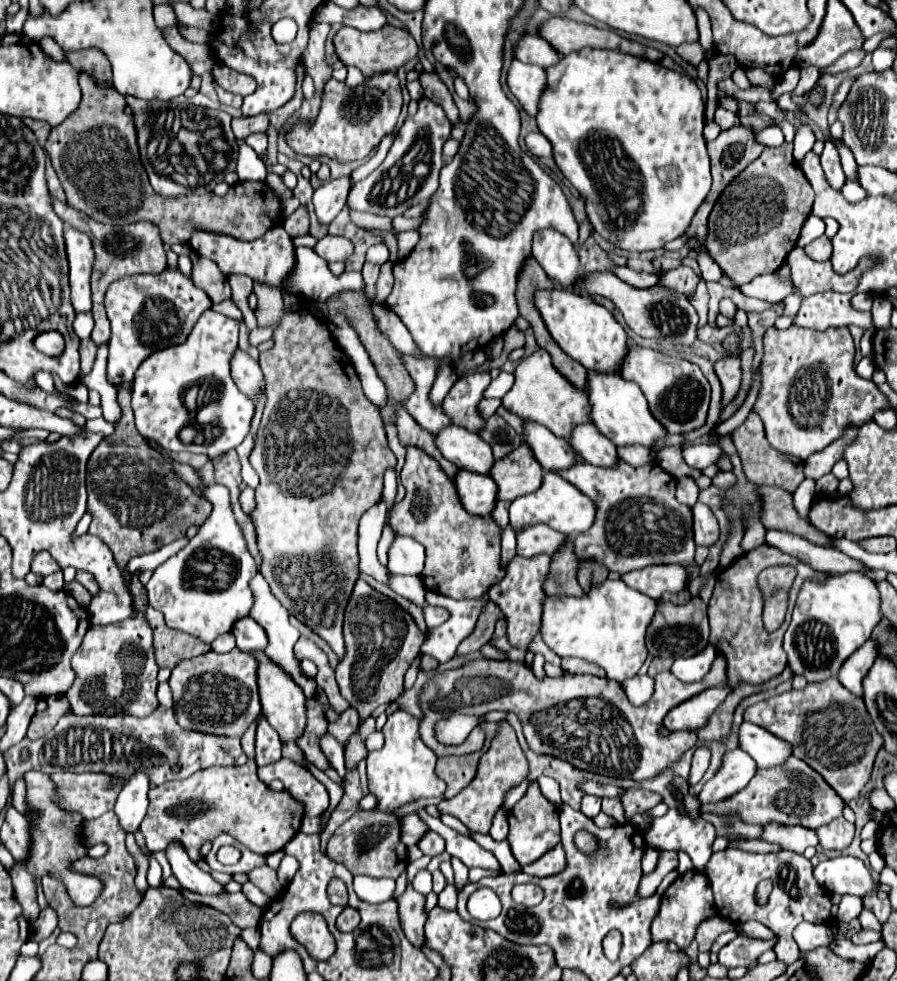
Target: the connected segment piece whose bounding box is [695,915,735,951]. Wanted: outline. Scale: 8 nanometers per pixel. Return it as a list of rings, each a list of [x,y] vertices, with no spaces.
[[[715,915],[709,921],[703,921],[703,925],[699,925],[697,937],[695,937],[695,941],[699,943],[699,951],[709,951],[711,945],[713,945],[713,941],[723,931],[729,931],[729,929],[735,929],[735,923],[729,921],[727,917],[721,917],[721,915]]]

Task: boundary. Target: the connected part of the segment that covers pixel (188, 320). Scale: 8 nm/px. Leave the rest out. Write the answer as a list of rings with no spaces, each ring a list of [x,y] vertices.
[[[165,269],[159,275],[131,275],[113,281],[105,293],[105,309],[111,321],[107,357],[107,381],[119,385],[131,381],[137,367],[153,351],[185,341],[195,321],[211,307],[205,291],[197,289],[179,269]]]

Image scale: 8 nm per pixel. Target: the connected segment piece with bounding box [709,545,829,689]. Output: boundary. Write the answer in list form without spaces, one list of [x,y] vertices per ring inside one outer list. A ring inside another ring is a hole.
[[[761,545],[761,547],[741,555],[739,559],[735,559],[727,569],[723,569],[717,575],[713,597],[709,601],[709,625],[711,625],[709,643],[727,661],[727,681],[729,681],[731,689],[735,689],[739,683],[763,685],[763,683],[767,683],[773,677],[783,673],[783,669],[787,665],[787,657],[785,657],[785,651],[781,647],[781,641],[783,641],[785,629],[789,627],[797,593],[799,593],[803,581],[825,581],[825,577],[829,577],[829,573],[819,573],[819,571],[811,569],[809,565],[797,561],[795,557],[791,557],[787,553],[781,553],[779,549],[773,549],[771,545]],[[773,565],[795,567],[797,577],[795,577],[795,581],[789,589],[789,609],[787,609],[785,623],[775,633],[767,633],[763,629],[763,621],[761,621],[763,599],[761,599],[761,593],[757,589],[757,575],[763,569],[773,567]]]

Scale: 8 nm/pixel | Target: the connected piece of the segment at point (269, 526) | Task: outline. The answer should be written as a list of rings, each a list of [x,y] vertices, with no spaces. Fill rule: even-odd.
[[[255,283],[253,291],[259,299],[255,309],[259,327],[273,327],[273,349],[261,353],[259,359],[267,381],[267,403],[263,409],[255,447],[249,457],[261,479],[259,487],[255,489],[257,509],[251,515],[257,529],[259,551],[263,555],[261,573],[283,607],[313,633],[325,639],[341,661],[345,655],[341,631],[343,611],[359,577],[359,519],[369,507],[379,503],[383,491],[383,473],[387,467],[395,467],[395,455],[387,445],[379,409],[363,393],[361,381],[343,349],[331,341],[327,323],[313,317],[305,309],[295,313],[287,311],[281,293],[273,287]],[[293,559],[317,559],[323,569],[335,571],[289,571],[289,563]]]

